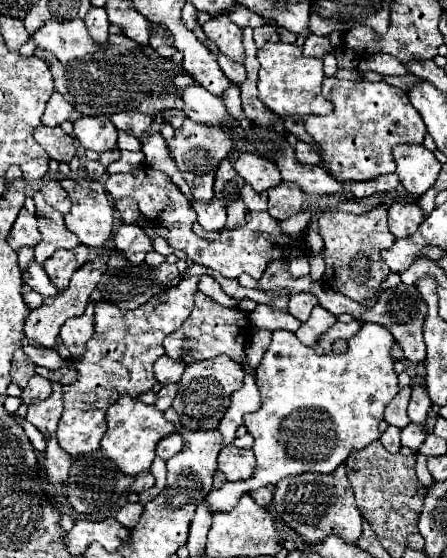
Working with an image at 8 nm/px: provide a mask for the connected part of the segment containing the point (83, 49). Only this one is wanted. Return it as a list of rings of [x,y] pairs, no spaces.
[[[75,18],[71,22],[47,22],[33,34],[33,40],[39,48],[53,52],[63,64],[71,58],[83,58],[85,54],[105,50],[105,46],[109,46],[109,42],[93,42],[81,18]]]

